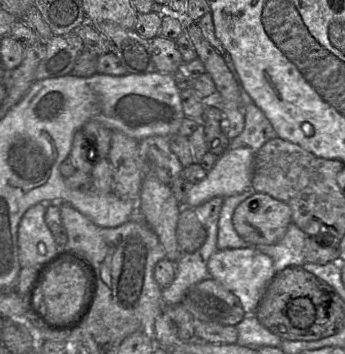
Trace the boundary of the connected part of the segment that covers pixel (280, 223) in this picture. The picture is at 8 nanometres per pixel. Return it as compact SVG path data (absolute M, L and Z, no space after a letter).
M260 192L241 202L232 217L238 235L253 245L279 242L291 222L292 212L286 203Z

